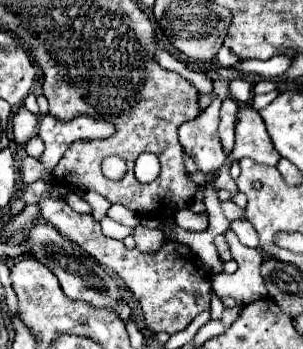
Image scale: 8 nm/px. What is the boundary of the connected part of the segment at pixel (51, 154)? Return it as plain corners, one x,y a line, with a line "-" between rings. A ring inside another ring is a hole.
45,115
39,121
39,137
45,141
45,151
39,161
45,167
43,181
53,185
53,169
63,157
65,149
75,141
93,141
93,139
107,139
115,135
115,125
105,119
97,119
91,115
79,115
71,121
59,121
51,115

